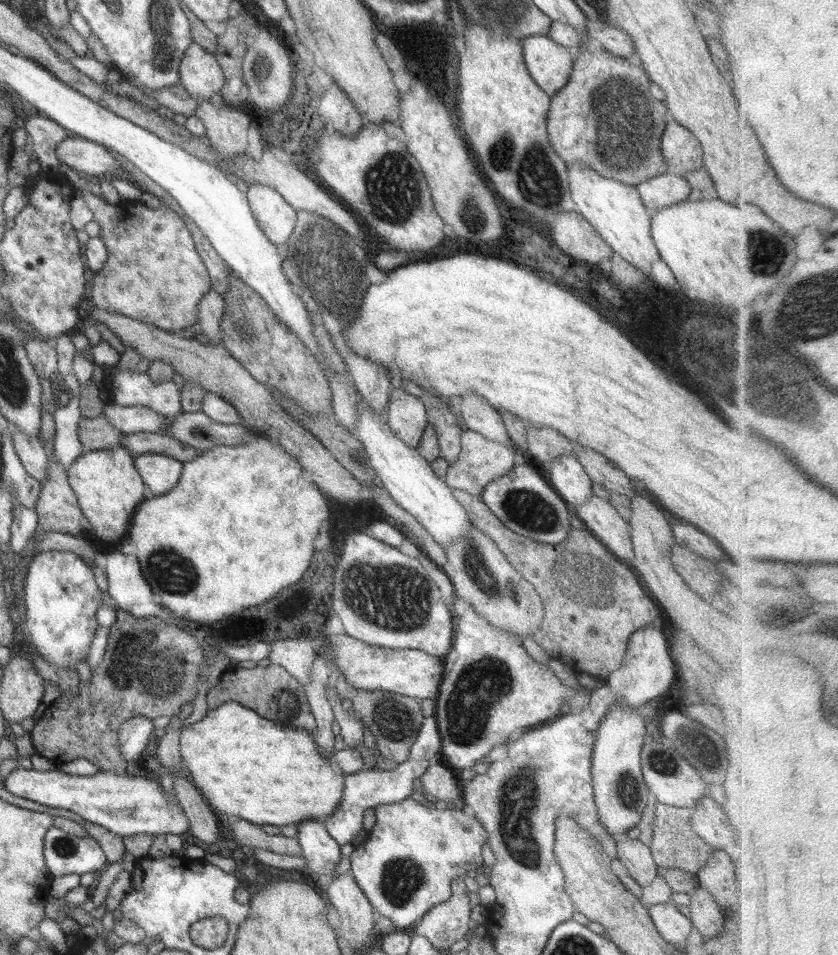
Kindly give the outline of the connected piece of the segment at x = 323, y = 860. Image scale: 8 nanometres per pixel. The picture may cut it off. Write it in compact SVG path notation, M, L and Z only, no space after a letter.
M302 820L298 829L295 840L301 847L305 866L312 870L319 882L332 882L336 866L343 858L342 846L329 836L323 821Z

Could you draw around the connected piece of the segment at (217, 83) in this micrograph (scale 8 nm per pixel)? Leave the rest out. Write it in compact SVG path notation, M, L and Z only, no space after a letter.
M194 42L186 49L180 61L179 75L179 83L199 102L210 100L213 94L220 92L225 82L224 71L215 53L205 51Z

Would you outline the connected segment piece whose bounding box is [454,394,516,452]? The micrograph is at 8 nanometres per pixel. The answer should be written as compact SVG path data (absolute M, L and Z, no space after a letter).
M466 394L457 398L454 408L462 413L462 418L469 430L506 447L512 447L516 452L516 444L508 436L501 414L488 400L484 398L476 400L476 395Z

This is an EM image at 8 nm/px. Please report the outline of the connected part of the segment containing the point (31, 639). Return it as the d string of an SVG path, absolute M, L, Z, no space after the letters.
M72 551L38 552L32 559L23 583L26 615L22 621L22 630L25 634L25 647L42 655L42 659L50 661L54 667L62 669L77 669L82 658L88 657L90 642L100 627L96 620L96 610L101 607L102 591L96 584L93 568Z

